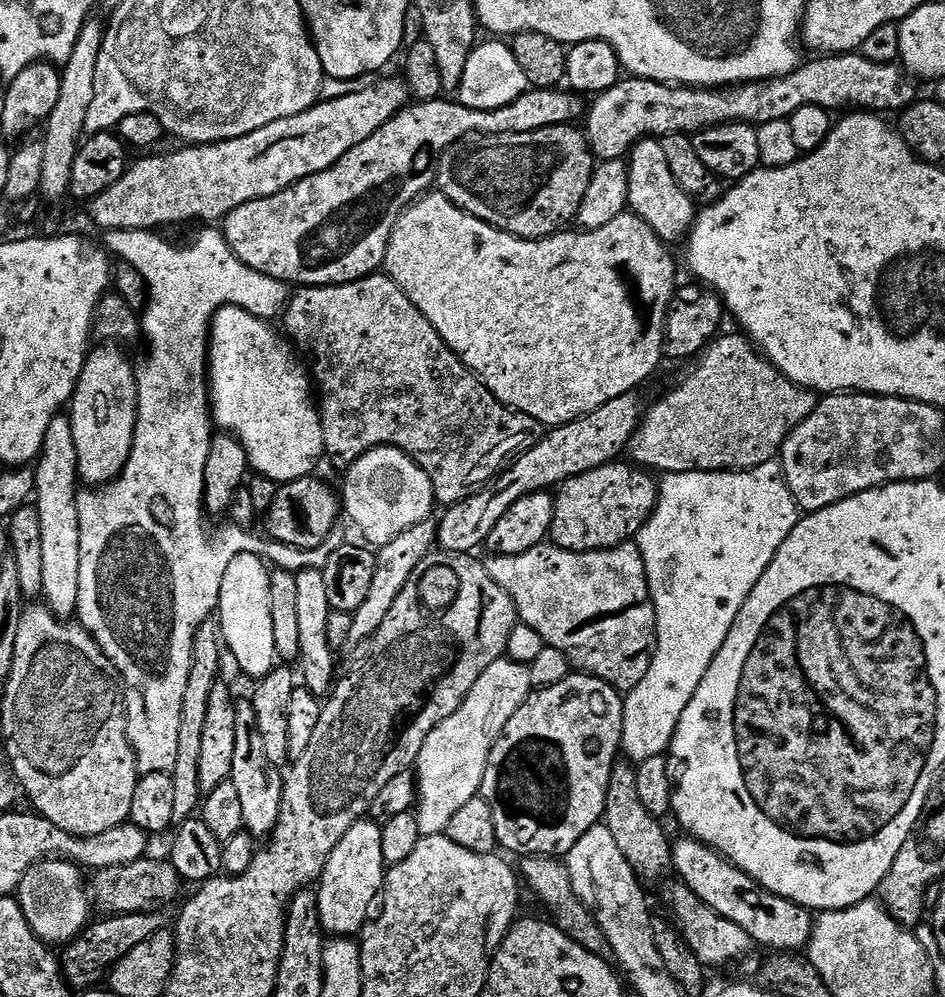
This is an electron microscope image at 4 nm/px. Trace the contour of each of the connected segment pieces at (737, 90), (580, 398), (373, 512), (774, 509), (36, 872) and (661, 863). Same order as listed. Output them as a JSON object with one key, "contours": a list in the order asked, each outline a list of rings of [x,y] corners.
{"contours":[[[[845,52],[843,54],[824,54],[820,60],[801,63],[790,74],[776,76],[772,80],[752,80],[749,84],[721,86],[718,88],[701,88],[699,86],[681,86],[679,84],[663,84],[661,80],[643,80],[640,76],[629,75],[622,78],[610,90],[599,93],[596,100],[586,112],[586,135],[588,145],[597,161],[624,160],[631,152],[632,146],[640,140],[663,138],[672,133],[695,134],[704,128],[713,128],[715,124],[743,122],[759,126],[766,122],[786,120],[794,114],[794,110],[802,110],[802,106],[822,106],[829,110],[871,110],[876,114],[887,113],[887,108],[903,110],[917,103],[917,81],[904,71],[899,63],[879,64],[870,62],[862,54]]],[[[432,190],[419,200],[413,200],[408,209],[400,215],[392,231],[383,263],[388,277],[407,294],[410,302],[414,302],[414,306],[418,306],[418,310],[422,310],[422,314],[426,314],[426,318],[450,346],[452,353],[466,367],[471,368],[503,404],[517,412],[526,413],[542,426],[568,424],[571,420],[577,420],[579,416],[585,416],[606,406],[606,402],[629,395],[636,390],[636,387],[659,366],[660,360],[662,361],[664,321],[668,319],[668,303],[672,301],[672,293],[678,287],[676,264],[668,253],[671,251],[664,241],[656,237],[654,230],[650,230],[650,226],[642,222],[640,216],[631,214],[619,216],[614,218],[614,222],[606,222],[606,226],[593,232],[572,231],[561,230],[544,240],[523,240],[495,228],[493,224],[487,224],[476,216],[471,216],[450,198],[446,198],[443,192]]],[[[372,448],[354,461],[345,476],[348,477],[344,480],[342,491],[343,511],[369,545],[388,544],[398,538],[402,530],[410,530],[410,526],[418,526],[418,522],[433,515],[430,478],[401,448]]],[[[779,459],[766,462],[757,468],[746,468],[734,472],[723,470],[719,472],[670,472],[659,481],[656,509],[652,512],[652,517],[642,526],[638,537],[640,553],[646,566],[648,589],[652,594],[651,601],[656,611],[656,651],[652,654],[650,670],[646,670],[646,678],[642,678],[642,682],[638,682],[638,686],[634,686],[634,690],[630,690],[623,697],[622,752],[633,765],[640,765],[648,758],[663,756],[671,749],[676,727],[682,718],[682,710],[686,710],[686,706],[690,704],[690,698],[694,698],[694,690],[702,686],[702,678],[706,678],[706,670],[710,670],[710,662],[714,662],[718,650],[722,650],[722,642],[726,642],[726,634],[730,634],[730,626],[734,626],[746,598],[750,598],[750,590],[758,586],[758,578],[766,574],[766,566],[774,562],[774,554],[778,554],[778,546],[782,546],[782,542],[790,538],[790,530],[794,530],[801,515],[800,509],[796,506],[794,494],[790,494],[790,486],[786,482],[784,467],[780,465]]],[[[44,859],[33,865],[20,882],[14,895],[26,922],[39,940],[49,946],[63,946],[79,937],[88,927],[90,917],[86,876],[80,865],[68,860]]],[[[617,761],[612,768],[603,821],[612,832],[618,850],[622,850],[626,862],[630,862],[630,866],[641,881],[660,880],[667,872],[673,871],[673,841],[662,828],[663,823],[650,814],[642,804],[637,788],[636,770],[629,761]]]]}

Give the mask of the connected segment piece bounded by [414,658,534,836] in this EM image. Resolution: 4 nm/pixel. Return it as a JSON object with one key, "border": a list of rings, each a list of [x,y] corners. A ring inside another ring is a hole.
{"border":[[[501,658],[495,660],[474,682],[474,690],[466,694],[462,706],[446,718],[426,738],[414,765],[418,803],[414,808],[421,836],[447,833],[450,820],[466,802],[480,796],[490,754],[496,739],[506,730],[506,722],[532,695],[532,670],[527,663]]]}

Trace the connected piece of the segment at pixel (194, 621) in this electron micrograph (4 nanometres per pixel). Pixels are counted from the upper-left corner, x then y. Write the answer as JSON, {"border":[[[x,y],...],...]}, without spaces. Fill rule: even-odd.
{"border":[[[204,226],[200,233],[193,238],[189,244],[171,244],[163,240],[161,233],[156,230],[143,228],[142,230],[122,230],[121,232],[109,231],[107,247],[113,253],[117,252],[123,263],[134,266],[142,274],[142,278],[148,284],[148,303],[142,309],[142,340],[148,343],[148,357],[144,365],[139,365],[136,373],[136,385],[138,386],[138,418],[136,419],[136,430],[132,453],[128,459],[128,465],[120,471],[116,479],[103,485],[99,490],[84,490],[76,497],[78,502],[78,530],[80,531],[80,549],[82,550],[82,566],[78,566],[78,606],[76,616],[82,627],[96,639],[98,646],[106,654],[106,658],[116,671],[120,673],[120,679],[124,687],[124,698],[126,711],[128,713],[128,740],[136,752],[136,766],[141,773],[166,772],[171,773],[174,762],[178,758],[178,730],[182,726],[182,697],[186,694],[186,682],[190,682],[190,670],[192,669],[192,647],[194,638],[203,624],[219,609],[220,591],[222,590],[222,578],[226,578],[226,566],[236,557],[237,552],[246,552],[255,556],[265,558],[271,557],[273,545],[263,535],[248,536],[244,532],[228,532],[224,540],[228,544],[236,544],[225,552],[216,552],[212,540],[208,537],[208,528],[204,525],[206,509],[204,507],[204,479],[206,478],[206,458],[210,455],[210,442],[214,435],[214,421],[210,407],[210,393],[208,390],[208,378],[206,369],[208,367],[208,345],[210,343],[210,329],[212,320],[219,308],[225,308],[228,304],[236,304],[244,308],[250,314],[260,317],[261,320],[271,321],[272,316],[279,317],[285,311],[290,299],[289,285],[282,280],[275,280],[272,276],[262,274],[250,266],[246,266],[234,254],[234,250],[228,244],[223,231],[216,226]]]}

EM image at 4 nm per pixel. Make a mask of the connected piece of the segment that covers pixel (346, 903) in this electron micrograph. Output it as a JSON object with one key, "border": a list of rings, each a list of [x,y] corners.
{"border":[[[371,818],[348,824],[343,829],[338,846],[334,846],[315,889],[320,927],[329,937],[355,937],[363,933],[369,923],[373,915],[372,903],[375,900],[377,903],[386,875],[382,838],[383,827]]]}

